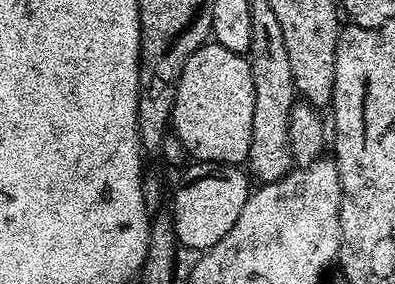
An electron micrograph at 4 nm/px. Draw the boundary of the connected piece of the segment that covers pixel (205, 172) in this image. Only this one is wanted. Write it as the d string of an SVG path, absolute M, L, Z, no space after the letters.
M197 162L192 166L194 168L186 167L181 172L186 171L181 176L181 185L173 192L171 215L177 242L182 249L208 250L229 235L231 226L239 222L239 214L243 214L243 206L251 195L251 180L240 167L231 164Z

